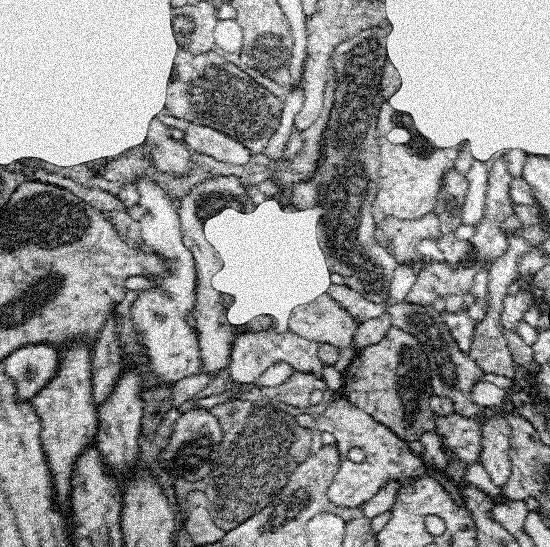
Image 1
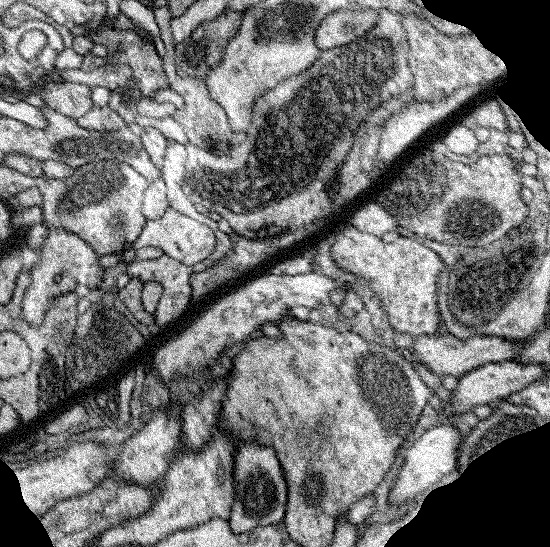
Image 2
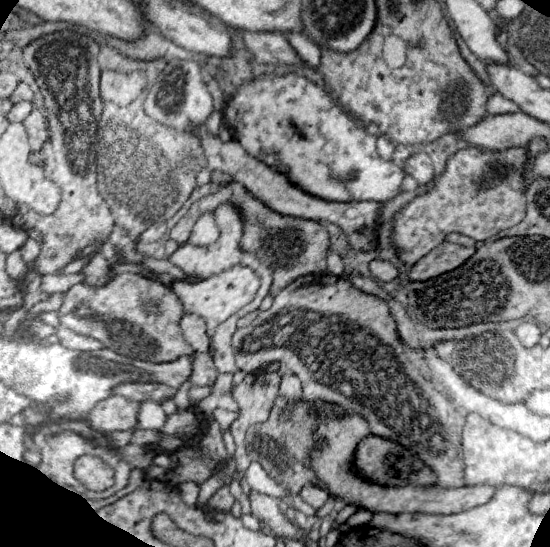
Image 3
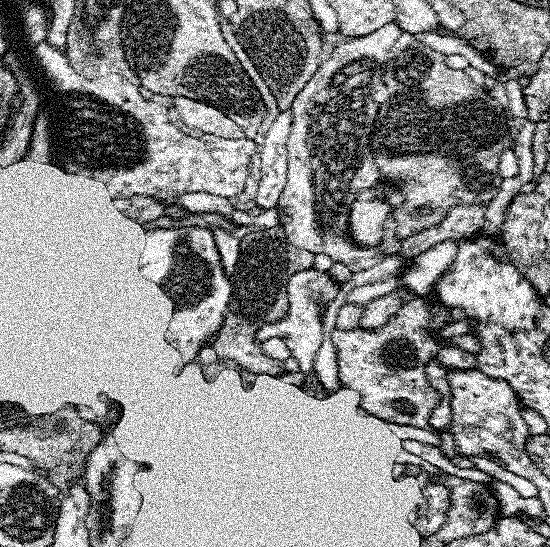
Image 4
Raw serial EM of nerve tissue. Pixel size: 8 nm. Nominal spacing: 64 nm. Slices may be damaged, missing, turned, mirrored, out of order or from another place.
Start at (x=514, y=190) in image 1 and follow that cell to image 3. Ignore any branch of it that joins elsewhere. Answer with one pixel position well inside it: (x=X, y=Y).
(x=249, y=522)

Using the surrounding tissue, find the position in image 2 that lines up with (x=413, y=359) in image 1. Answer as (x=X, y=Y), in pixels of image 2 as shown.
(x=112, y=176)

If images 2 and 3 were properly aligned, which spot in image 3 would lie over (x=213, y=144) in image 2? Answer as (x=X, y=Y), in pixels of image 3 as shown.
(x=264, y=373)

